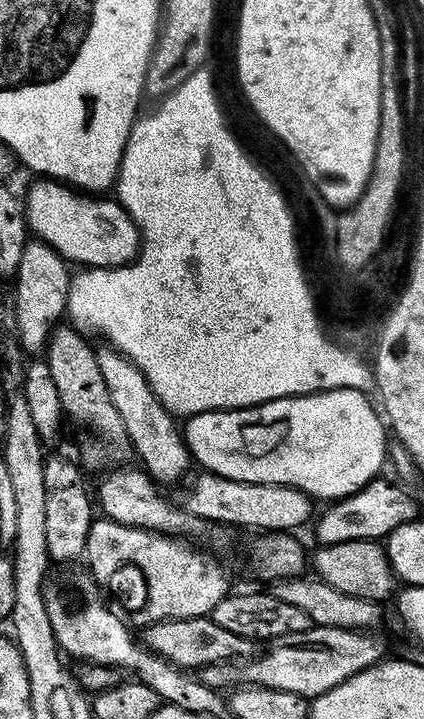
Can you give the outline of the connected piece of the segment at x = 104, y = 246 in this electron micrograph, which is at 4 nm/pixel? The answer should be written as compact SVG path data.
M40 178L23 197L29 233L48 244L65 260L89 268L124 268L140 252L140 231L130 214L115 199L89 198L69 185Z

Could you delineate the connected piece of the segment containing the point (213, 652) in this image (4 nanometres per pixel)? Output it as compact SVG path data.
M208 616L188 618L186 620L163 620L157 624L147 625L143 629L142 643L148 651L162 657L176 668L207 670L213 666L228 666L231 660L244 660L251 662L257 659L257 641L247 640L245 636L230 634L230 630L222 630L218 622L214 622Z

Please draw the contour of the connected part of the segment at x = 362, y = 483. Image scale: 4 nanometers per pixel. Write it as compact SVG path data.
M336 388L333 392L315 392L311 396L288 396L285 400L271 400L265 404L256 404L253 408L225 408L219 412L200 412L197 416L187 417L182 424L182 435L191 459L205 472L213 472L216 476L230 478L238 482L251 484L273 484L286 488L297 488L305 492L313 501L328 500L337 502L352 497L356 492L362 491L373 479L384 472L384 459L388 456L389 433L386 431L385 421L381 413L368 402L363 391L354 388Z

